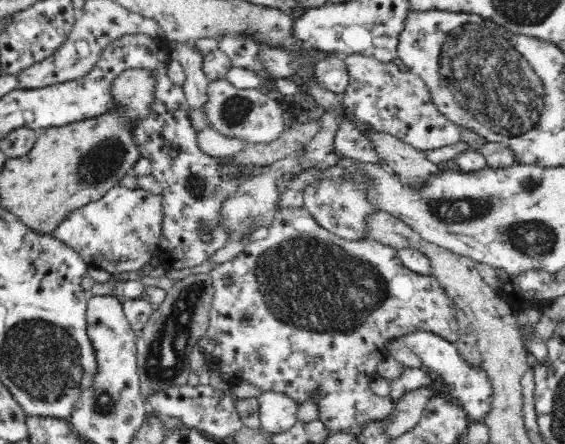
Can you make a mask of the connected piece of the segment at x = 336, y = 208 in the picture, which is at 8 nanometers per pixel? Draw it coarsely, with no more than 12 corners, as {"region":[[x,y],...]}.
{"region":[[322,179],[305,207],[345,240],[365,239],[364,183]]}

